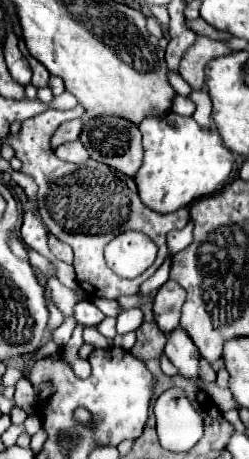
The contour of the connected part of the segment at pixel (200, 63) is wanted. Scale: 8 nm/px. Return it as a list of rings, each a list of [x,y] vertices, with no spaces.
[[[197,36],[197,40],[187,48],[181,58],[179,74],[193,90],[205,90],[205,66],[219,56],[227,56],[233,50],[221,42],[207,36]]]

